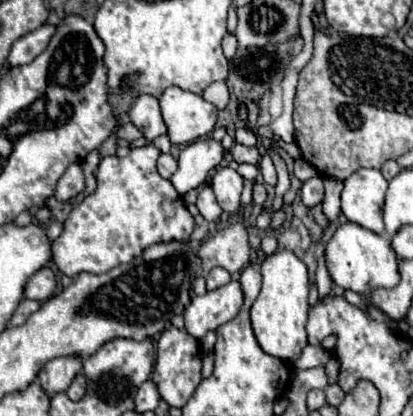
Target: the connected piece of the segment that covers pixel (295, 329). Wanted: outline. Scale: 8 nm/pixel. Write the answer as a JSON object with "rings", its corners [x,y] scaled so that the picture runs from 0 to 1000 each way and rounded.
{"rings":[[[666,603],[632,637],[632,700],[608,738],[608,781],[627,834],[685,868],[724,858],[743,829],[743,752],[748,752],[748,666],[738,632],[709,603]]]}

